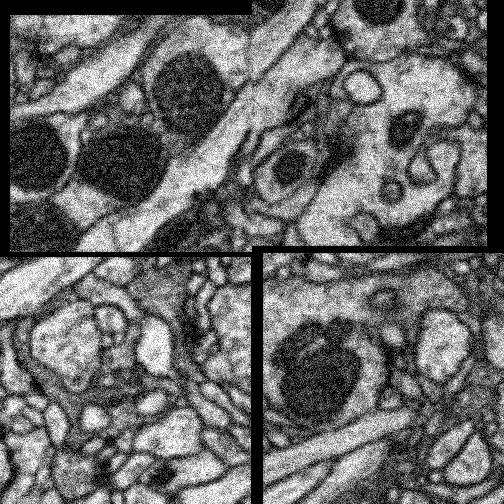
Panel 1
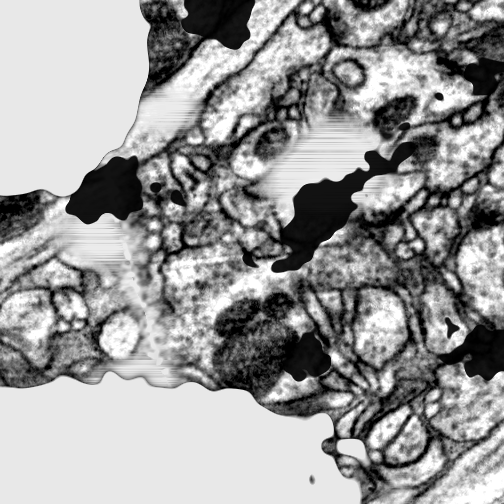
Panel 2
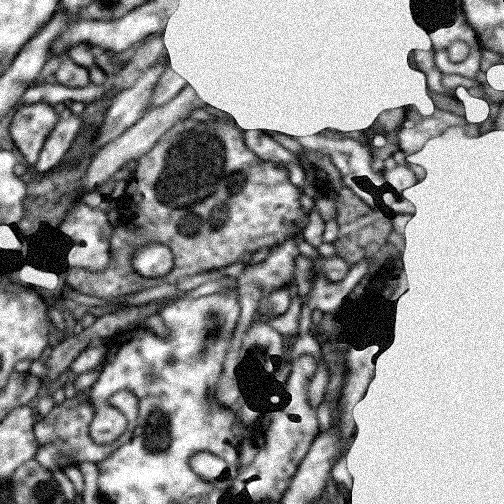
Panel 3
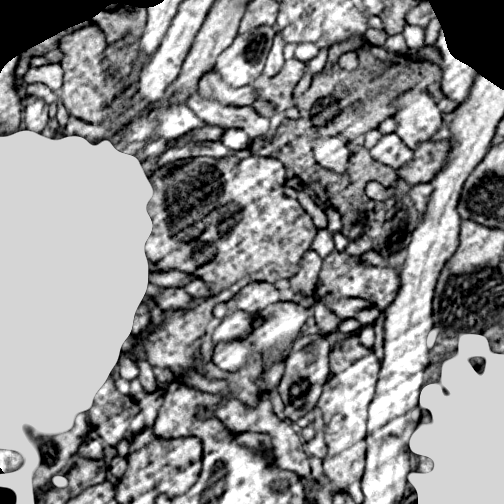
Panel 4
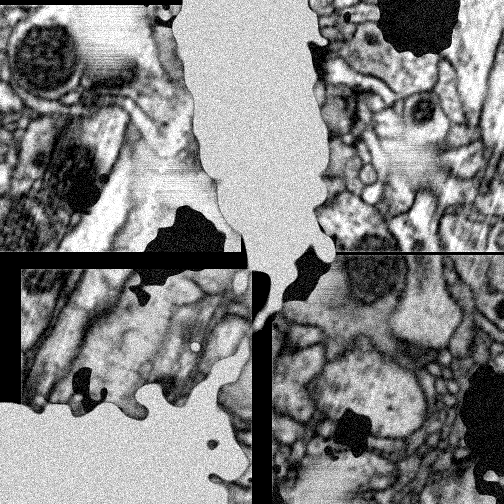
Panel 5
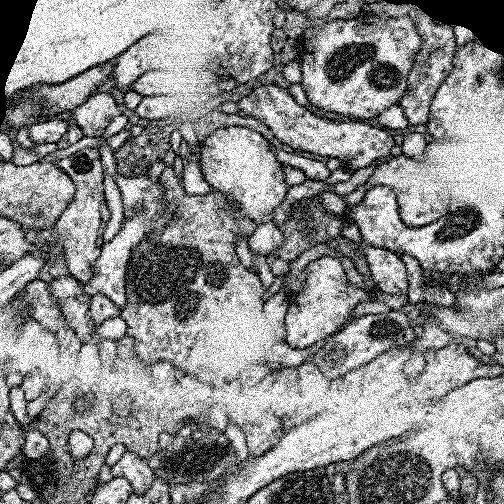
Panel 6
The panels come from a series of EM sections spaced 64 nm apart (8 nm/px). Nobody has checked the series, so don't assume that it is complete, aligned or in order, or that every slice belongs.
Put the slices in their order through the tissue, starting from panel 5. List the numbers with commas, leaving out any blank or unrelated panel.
5, 6, 4, 2, 1, 3

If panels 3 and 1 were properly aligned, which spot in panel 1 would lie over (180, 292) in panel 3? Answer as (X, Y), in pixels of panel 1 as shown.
(367, 267)

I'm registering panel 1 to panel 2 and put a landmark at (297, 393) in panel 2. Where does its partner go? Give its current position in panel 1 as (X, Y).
(358, 417)

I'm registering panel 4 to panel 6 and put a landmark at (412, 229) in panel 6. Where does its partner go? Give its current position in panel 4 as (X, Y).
(204, 448)

